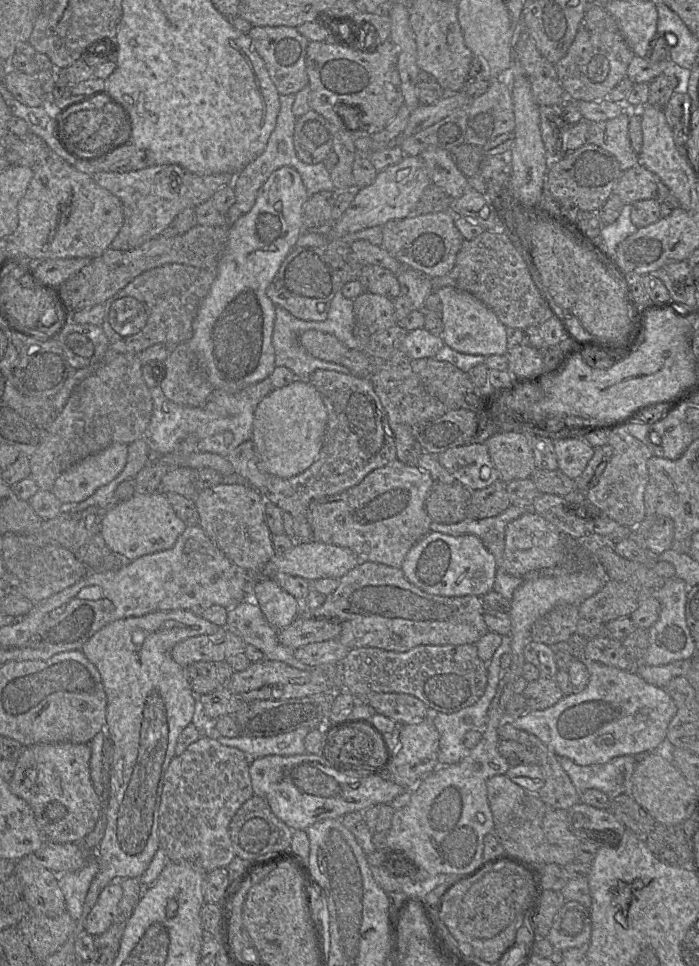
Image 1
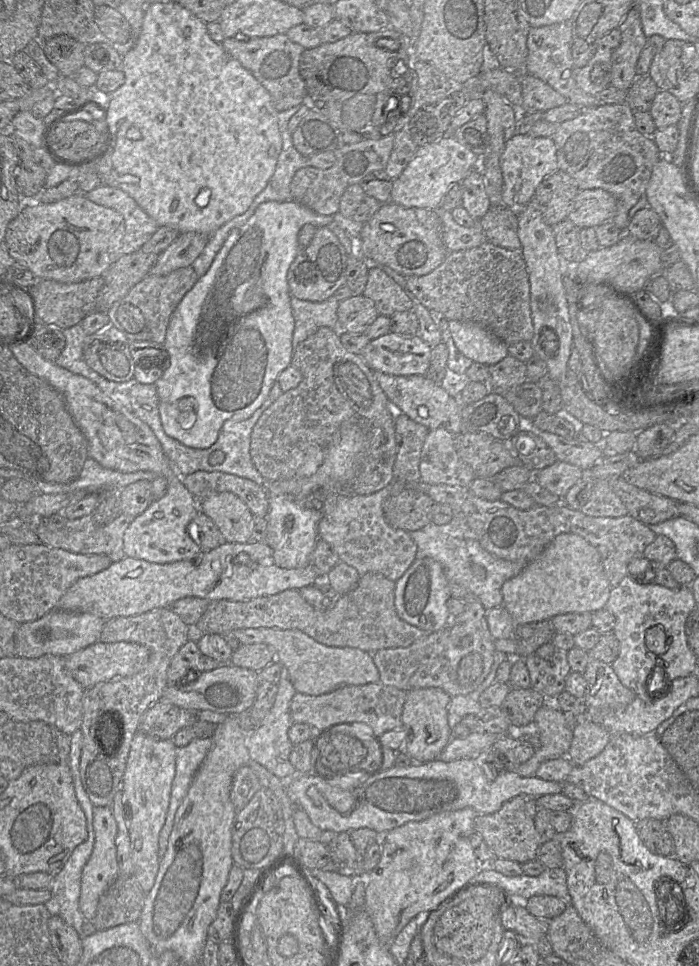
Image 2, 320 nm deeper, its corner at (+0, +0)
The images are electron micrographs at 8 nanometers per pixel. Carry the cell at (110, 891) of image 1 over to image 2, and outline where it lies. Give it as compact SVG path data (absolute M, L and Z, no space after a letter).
M94 806L93 823L95 844L93 852L83 869L79 899L80 910L87 920L93 920L95 918L101 895L120 876L115 842L118 833L118 825L113 815L112 807Z

